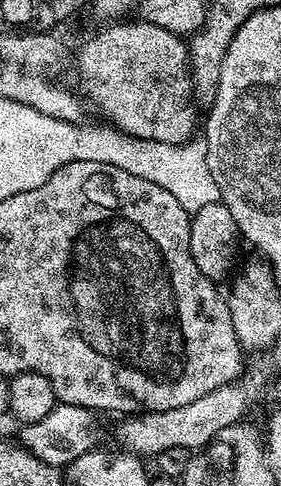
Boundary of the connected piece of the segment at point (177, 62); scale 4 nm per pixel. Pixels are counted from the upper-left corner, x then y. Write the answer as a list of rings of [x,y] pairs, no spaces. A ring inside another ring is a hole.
[[[143,20],[108,24],[97,38],[92,38],[77,54],[74,54],[74,70],[80,73],[83,93],[100,105],[100,110],[113,122],[115,129],[129,138],[141,138],[162,144],[178,144],[189,141],[197,133],[197,103],[194,101],[192,71],[188,57],[188,42],[181,35],[170,32],[158,24]]]

